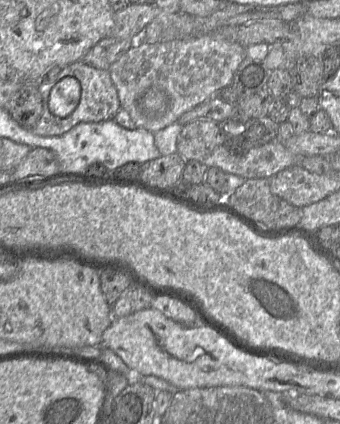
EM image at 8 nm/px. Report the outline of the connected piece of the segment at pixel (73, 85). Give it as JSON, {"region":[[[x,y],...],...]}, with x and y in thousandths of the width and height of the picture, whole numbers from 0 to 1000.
{"region":[[[197,182],[171,191],[147,217],[144,255],[165,276],[203,274],[229,250],[238,200],[224,184]]]}

